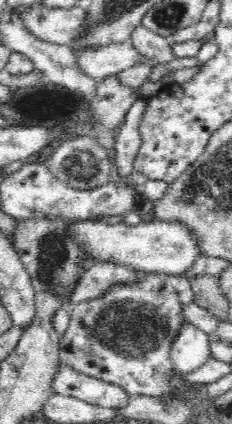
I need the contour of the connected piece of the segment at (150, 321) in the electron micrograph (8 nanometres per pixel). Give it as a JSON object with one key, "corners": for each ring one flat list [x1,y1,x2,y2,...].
{"corners":[[143,273,138,282,114,286,104,296,72,306,58,356,72,370,121,386,128,394,170,398,181,388,170,378,170,348,186,323,182,308,193,303,195,295,186,275]]}

